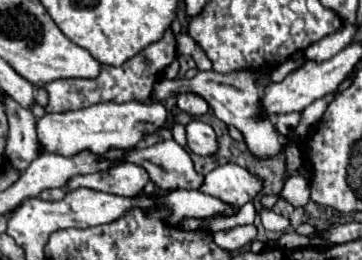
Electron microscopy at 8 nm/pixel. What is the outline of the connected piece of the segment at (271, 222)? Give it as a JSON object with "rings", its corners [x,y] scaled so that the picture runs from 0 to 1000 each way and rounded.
{"rings":[[[727,804],[718,815],[721,854],[738,888],[793,888],[801,877],[801,854],[793,838],[773,831],[743,804]]]}

